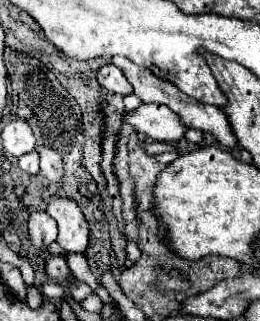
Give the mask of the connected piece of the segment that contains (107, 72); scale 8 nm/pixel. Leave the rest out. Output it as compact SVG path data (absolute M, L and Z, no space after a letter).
M105 64L97 70L97 80L103 88L107 88L109 92L115 92L115 94L121 94L121 96L127 96L133 92L133 86L127 82L127 78L123 76L123 72L113 66L113 64Z

